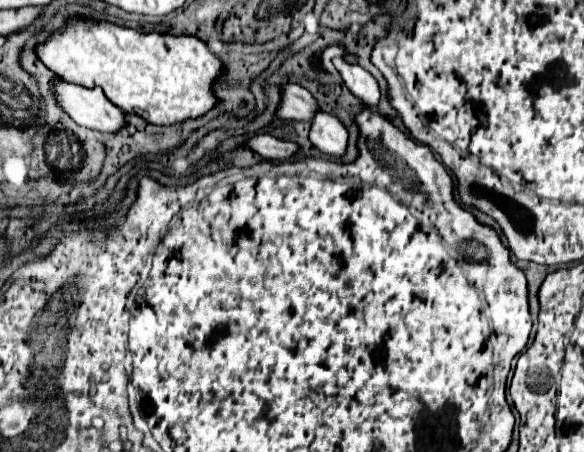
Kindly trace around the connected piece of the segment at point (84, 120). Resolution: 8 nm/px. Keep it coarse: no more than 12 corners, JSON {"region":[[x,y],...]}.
{"region":[[59,82],[61,108],[79,126],[117,134],[125,112],[101,88]]}

